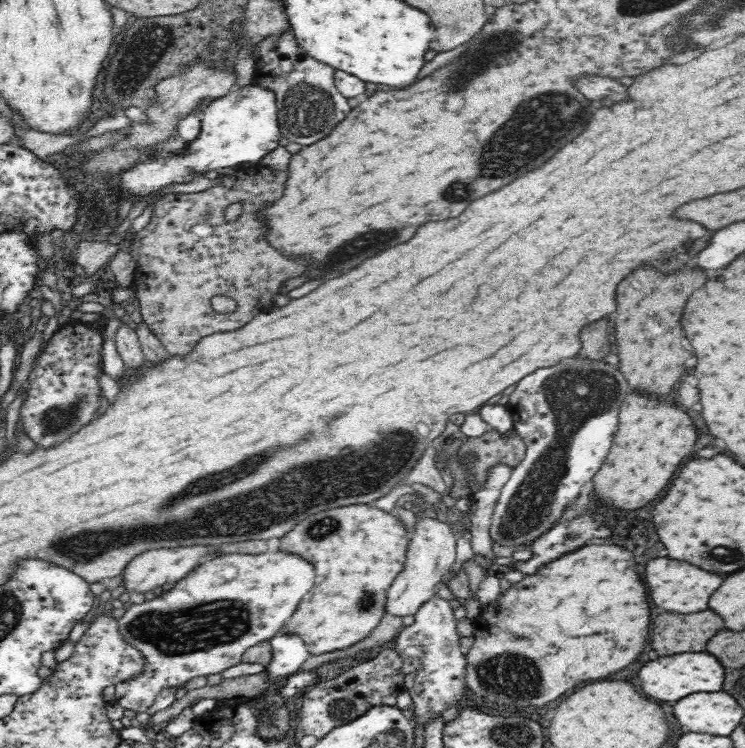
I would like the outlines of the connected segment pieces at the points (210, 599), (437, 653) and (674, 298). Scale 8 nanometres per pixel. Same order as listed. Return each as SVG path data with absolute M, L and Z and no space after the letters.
M268 550L262 554L224 554L202 562L202 566L178 580L171 591L157 593L156 598L141 605L132 604L118 620L118 628L126 642L140 651L145 661L141 671L115 685L113 702L126 710L144 712L154 704L165 686L183 686L194 676L226 674L229 667L242 662L242 654L248 648L278 635L286 620L296 612L304 594L310 592L314 578L314 566L306 558L298 558L298 554L284 550Z
M439 597L432 598L416 612L414 623L407 629L402 627L395 636L394 649L399 652L402 659L401 671L404 674L404 688L410 691L415 712L419 714L420 721L425 726L436 713L440 713L446 704L456 704L458 708L457 701L464 694L464 686L466 686L464 666L466 666L467 660L458 645L461 636L456 631L458 620L454 618L453 612L448 602L439 599Z
M642 264L634 270L634 274L626 276L624 282L618 286L618 312L616 312L616 340L618 340L618 367L628 382L629 389L642 389L654 394L662 394L662 398L670 396L670 390L676 386L676 380L686 370L686 358L692 356L692 352L686 348L686 336L680 324L684 304L694 294L696 288L702 288L706 284L708 276L706 270L700 266L682 266L674 272L660 272L656 266Z

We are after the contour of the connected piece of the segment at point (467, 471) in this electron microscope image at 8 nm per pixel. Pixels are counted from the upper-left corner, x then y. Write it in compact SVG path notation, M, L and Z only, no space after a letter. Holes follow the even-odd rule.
M491 428L478 438L468 437L466 442L462 444L462 448L458 450L457 458L462 458L468 451L476 451L476 455L478 455L478 458L470 466L463 466L460 459L455 458L455 463L450 467L457 480L450 495L456 499L459 496L472 498L472 494L483 485L485 472L493 464L504 463L515 467L519 462L522 462L526 456L526 445L515 430L510 432L510 436L501 436ZM472 477L478 479L478 486L466 490L465 482Z

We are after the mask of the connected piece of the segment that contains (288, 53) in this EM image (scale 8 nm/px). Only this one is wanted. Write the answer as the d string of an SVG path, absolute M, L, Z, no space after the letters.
M292 30L284 34L280 39L267 39L258 46L252 83L270 87L276 92L281 136L294 144L310 146L326 138L326 134L330 134L353 108L335 85L335 69L310 56L300 46Z

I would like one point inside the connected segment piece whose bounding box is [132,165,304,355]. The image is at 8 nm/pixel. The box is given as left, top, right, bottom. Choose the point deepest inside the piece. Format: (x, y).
(190, 252)

